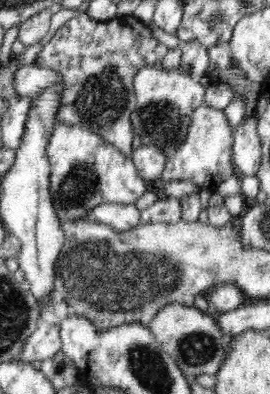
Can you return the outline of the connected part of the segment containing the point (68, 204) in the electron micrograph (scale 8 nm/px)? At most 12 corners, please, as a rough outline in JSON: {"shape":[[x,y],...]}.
{"shape":[[80,126],[46,145],[62,225],[146,187],[132,158]]}

